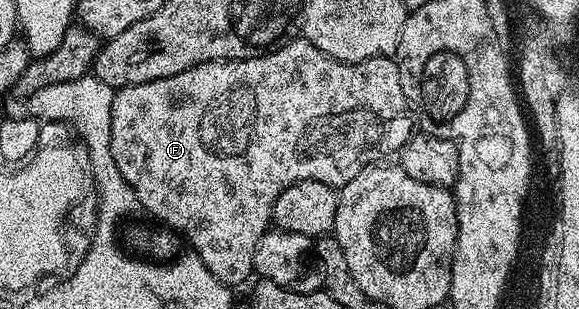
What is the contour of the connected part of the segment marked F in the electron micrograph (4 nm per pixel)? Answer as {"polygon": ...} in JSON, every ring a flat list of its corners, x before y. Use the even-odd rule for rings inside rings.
{"polygon":[[295,40,286,46,265,54,259,58,239,58,237,60,219,60,217,62,201,62,198,66,188,68,176,76,168,76,160,80,152,80,148,84,123,86,115,89,111,110,112,124,112,160,116,160,116,168,120,168,120,176,128,180,139,207,151,214,163,227,177,232,183,239,191,242,193,253,226,286,237,288,241,282,249,283,254,274,254,253,256,244,260,244,260,236,271,229,274,216,274,201,284,188,297,182,311,178,335,188,348,184,350,178,356,176,364,168,387,161,389,154,397,155,405,142,410,139,416,122,412,117,412,107,406,99,404,88,400,88,400,72,394,58,373,58,363,62,337,62,320,48,305,40]]}

